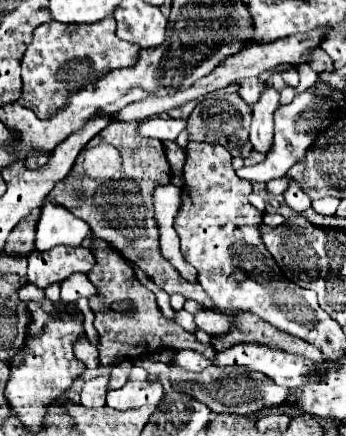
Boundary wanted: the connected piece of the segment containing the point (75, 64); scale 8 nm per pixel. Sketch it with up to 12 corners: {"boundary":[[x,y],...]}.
{"boundary":[[114,17],[36,27],[18,103],[46,119],[140,49]]}

